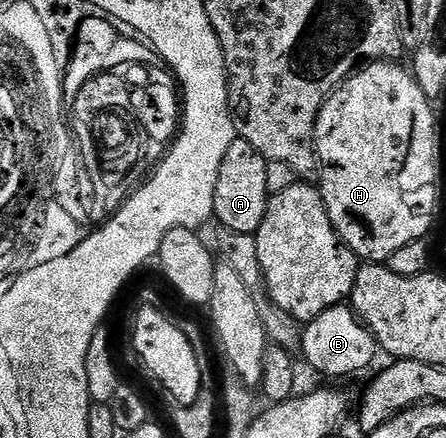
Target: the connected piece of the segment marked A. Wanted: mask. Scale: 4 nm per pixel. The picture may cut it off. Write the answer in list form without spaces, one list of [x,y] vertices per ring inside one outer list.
[[[236,137],[235,142],[229,144],[229,152],[225,152],[225,160],[221,160],[221,168],[217,172],[215,213],[213,215],[214,221],[216,223],[219,221],[224,226],[222,228],[224,231],[233,234],[254,235],[261,228],[261,220],[265,220],[265,212],[269,201],[265,177],[267,164],[268,161],[261,156],[261,152],[257,152],[257,148],[253,148],[253,144],[249,144],[244,138]]]

